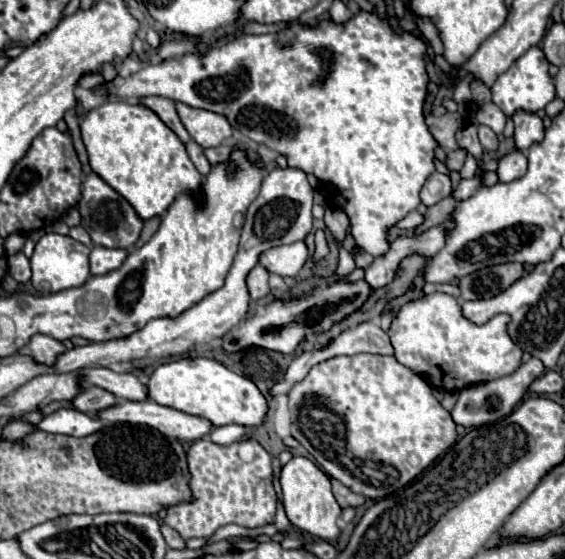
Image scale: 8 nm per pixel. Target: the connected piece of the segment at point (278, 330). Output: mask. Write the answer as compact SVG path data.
M346 279L334 281L330 287L324 287L320 293L312 293L304 299L294 299L294 301L274 301L266 307L264 315L250 313L238 327L228 331L222 337L222 347L230 353L242 351L246 347L264 347L280 353L294 353L298 343L308 335L308 333L320 333L328 331L334 323L340 323L344 317L352 315L360 305L370 297L372 289L366 285L366 281L358 283L348 283Z

